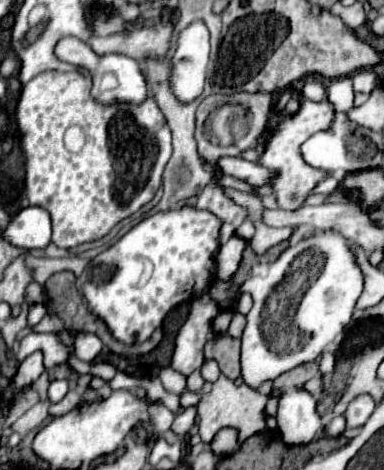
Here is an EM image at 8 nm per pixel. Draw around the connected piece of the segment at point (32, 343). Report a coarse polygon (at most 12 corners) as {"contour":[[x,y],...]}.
{"contour":[[30,333],[20,341],[18,361],[46,355],[46,369],[68,363],[74,347],[56,333]]}

